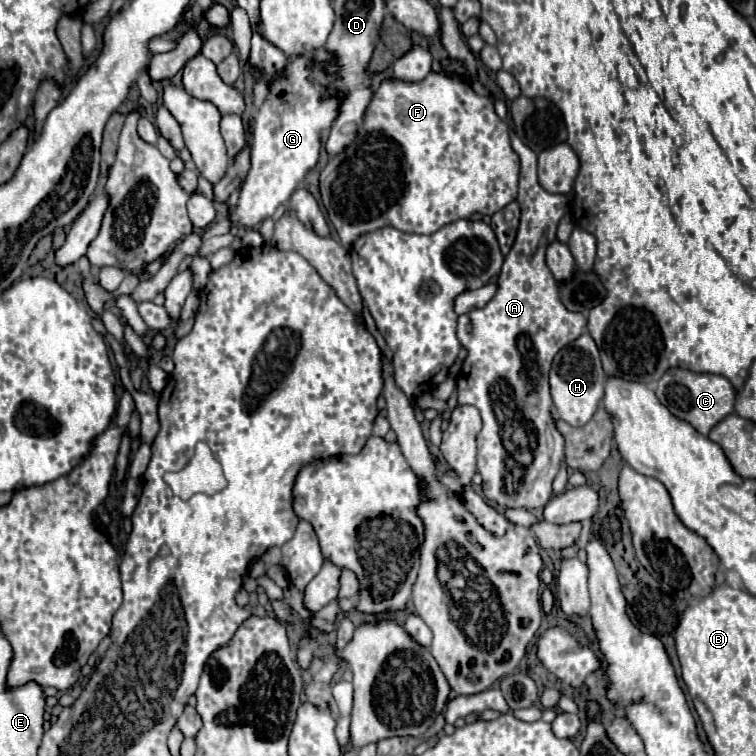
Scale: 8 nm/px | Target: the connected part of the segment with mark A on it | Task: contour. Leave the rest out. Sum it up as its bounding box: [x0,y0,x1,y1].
[457,130,585,508]

